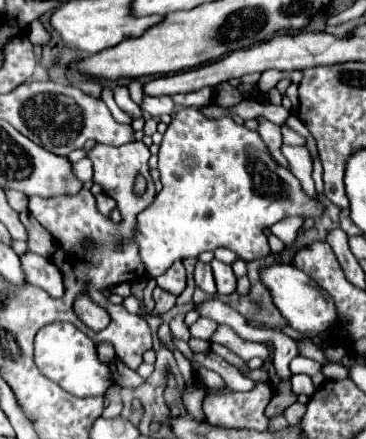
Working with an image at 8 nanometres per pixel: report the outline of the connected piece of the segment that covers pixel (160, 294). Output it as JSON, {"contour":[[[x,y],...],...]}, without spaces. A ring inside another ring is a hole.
{"contour":[[[155,287],[153,299],[155,299],[155,303],[157,303],[157,309],[155,309],[153,313],[155,313],[155,315],[161,315],[161,313],[169,311],[169,309],[175,305],[175,299],[177,299],[177,297],[175,297],[173,293],[161,289],[161,287]]]}

